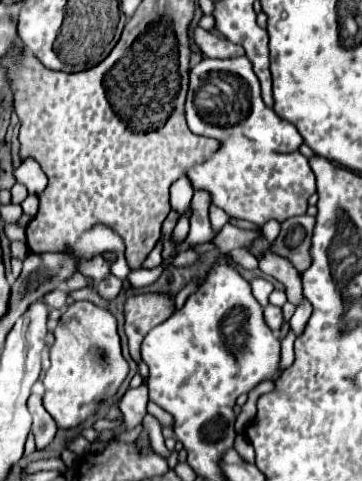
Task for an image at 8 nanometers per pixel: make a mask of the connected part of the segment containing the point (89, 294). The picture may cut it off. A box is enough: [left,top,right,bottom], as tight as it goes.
[68,288,106,306]

